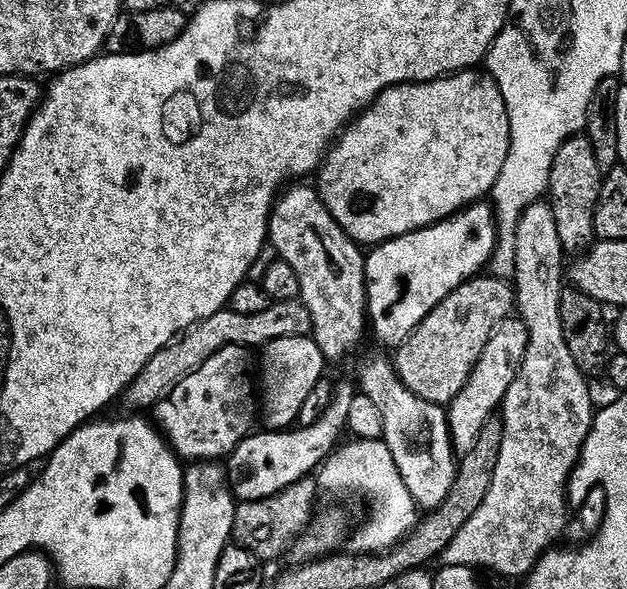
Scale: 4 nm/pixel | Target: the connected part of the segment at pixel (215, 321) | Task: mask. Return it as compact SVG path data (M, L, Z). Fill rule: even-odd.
M287 299L274 302L263 313L254 315L240 315L232 309L226 309L215 313L209 319L198 323L184 337L164 347L155 356L143 373L125 390L123 403L130 407L130 412L145 413L145 410L156 409L160 403L167 401L171 393L191 373L195 373L205 364L219 349L224 347L247 347L250 349L261 349L271 345L277 339L304 339L313 334L313 318L304 302L297 299Z

